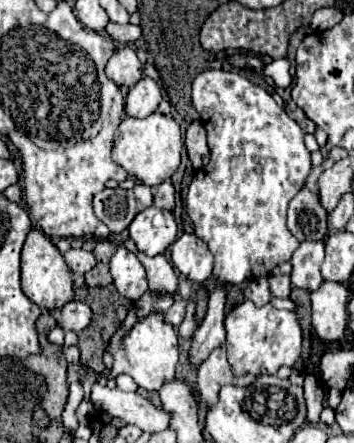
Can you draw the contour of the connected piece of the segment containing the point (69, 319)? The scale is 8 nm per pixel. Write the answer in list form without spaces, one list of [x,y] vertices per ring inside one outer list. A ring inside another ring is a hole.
[[[67,302],[57,318],[57,324],[63,330],[73,330],[73,332],[87,328],[89,322],[91,322],[91,308],[83,302]]]

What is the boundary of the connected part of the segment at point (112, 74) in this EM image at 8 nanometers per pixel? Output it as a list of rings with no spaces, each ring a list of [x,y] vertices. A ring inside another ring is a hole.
[[[129,46],[119,48],[107,62],[105,74],[117,84],[117,86],[133,86],[143,76],[143,64],[139,62],[135,50]]]

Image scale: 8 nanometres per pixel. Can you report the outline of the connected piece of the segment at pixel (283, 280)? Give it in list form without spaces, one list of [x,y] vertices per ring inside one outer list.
[[[271,276],[269,278],[269,284],[271,284],[271,294],[277,296],[277,298],[287,298],[289,292],[291,292],[291,282],[289,282],[289,276]]]

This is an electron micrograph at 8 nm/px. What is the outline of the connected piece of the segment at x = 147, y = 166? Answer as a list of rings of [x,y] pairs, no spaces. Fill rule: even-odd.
[[[153,112],[151,116],[147,116],[143,120],[127,116],[119,124],[115,140],[113,140],[111,158],[119,166],[123,166],[131,176],[135,176],[139,182],[153,188],[153,186],[159,186],[161,182],[169,180],[177,172],[181,148],[183,148],[183,138],[179,132],[179,124],[173,118],[163,116],[161,112]]]

